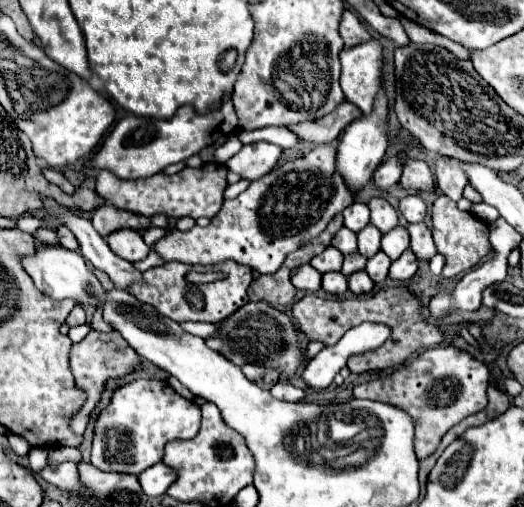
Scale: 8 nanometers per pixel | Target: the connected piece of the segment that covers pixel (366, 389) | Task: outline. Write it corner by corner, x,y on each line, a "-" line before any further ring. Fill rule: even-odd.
437,346
425,350
409,364
393,370
389,376
381,376
355,386
353,396
377,402
381,400
405,410
415,424
417,440
413,442
417,442
417,458
423,460
437,450
441,438
451,426
459,424
469,414
481,412
487,406
487,386
489,368
483,362
477,362
475,358
471,358
471,354
455,346

